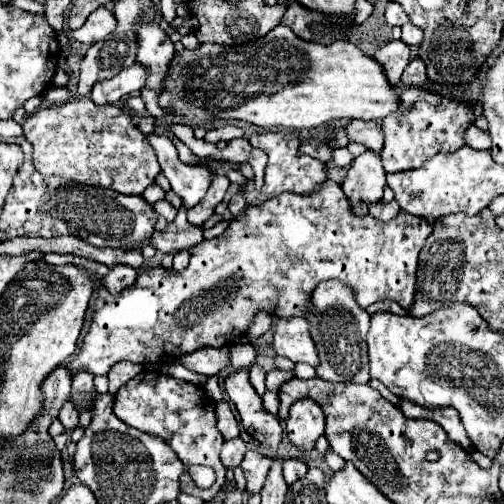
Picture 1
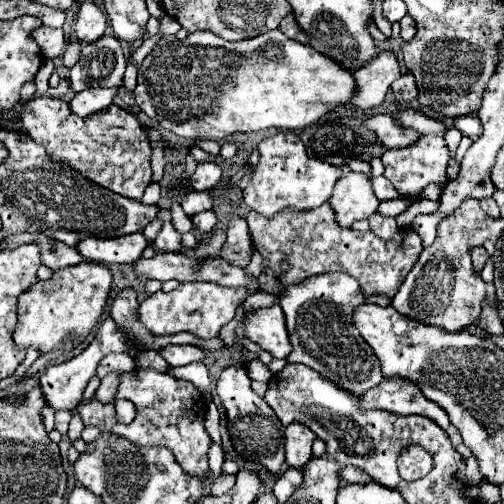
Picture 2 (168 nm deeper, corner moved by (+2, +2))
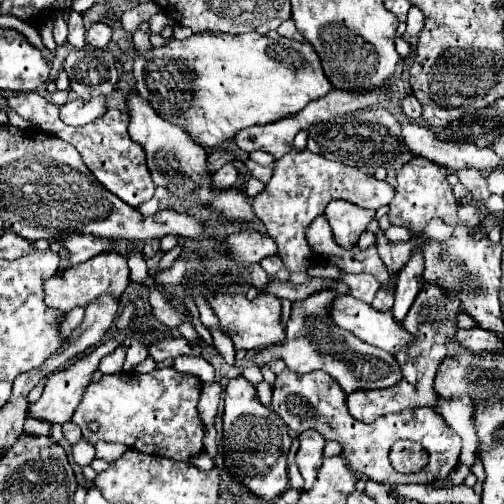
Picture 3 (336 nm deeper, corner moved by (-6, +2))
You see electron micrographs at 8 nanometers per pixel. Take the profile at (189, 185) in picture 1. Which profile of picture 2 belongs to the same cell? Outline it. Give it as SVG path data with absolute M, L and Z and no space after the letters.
M202 162L202 164L198 164L196 172L190 176L190 184L198 192L214 188L220 180L222 180L222 168L218 164L214 164L214 162Z

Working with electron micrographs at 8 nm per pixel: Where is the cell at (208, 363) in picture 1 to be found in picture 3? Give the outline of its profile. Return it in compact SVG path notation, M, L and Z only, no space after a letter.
M166 338L166 340L156 340L154 344L150 344L148 352L156 362L160 362L160 360L168 360L168 358L176 360L178 356L198 356L200 348L192 346L184 338Z

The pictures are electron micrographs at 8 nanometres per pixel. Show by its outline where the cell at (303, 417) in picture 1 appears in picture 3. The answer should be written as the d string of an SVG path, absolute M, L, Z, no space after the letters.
M306 430L304 434L298 436L298 454L296 454L296 464L300 468L300 474L304 478L304 490L310 490L314 480L316 480L316 472L322 464L322 448L324 448L324 438L320 438L320 434L316 434L316 430Z

